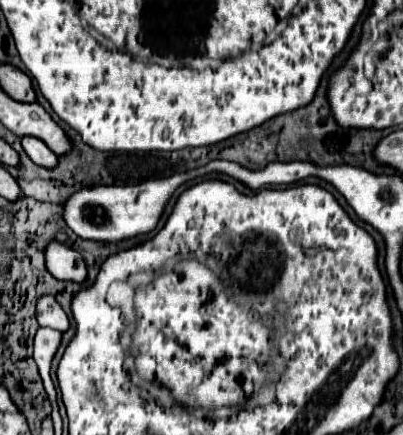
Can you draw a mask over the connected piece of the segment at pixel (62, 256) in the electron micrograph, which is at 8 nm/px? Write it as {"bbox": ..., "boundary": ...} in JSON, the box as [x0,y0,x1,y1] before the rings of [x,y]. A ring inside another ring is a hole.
{"bbox":[44,240,86,282],"boundary":[[[52,240],[46,246],[44,254],[46,254],[46,268],[54,278],[84,282],[86,264],[84,264],[82,256],[74,248],[70,248],[70,246],[66,246],[66,244],[58,242],[58,240]]]}

